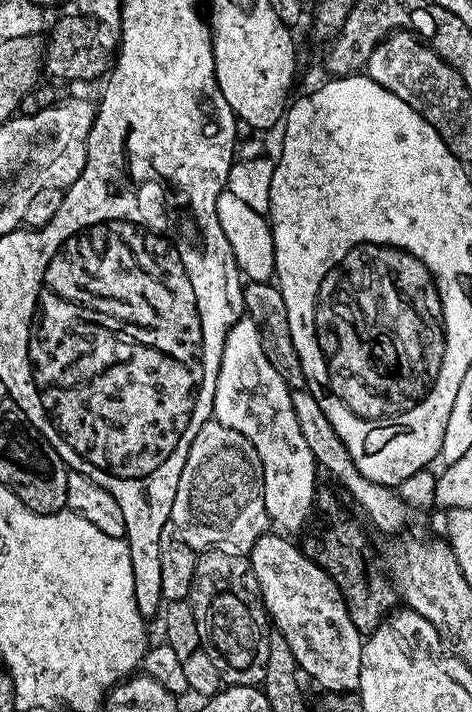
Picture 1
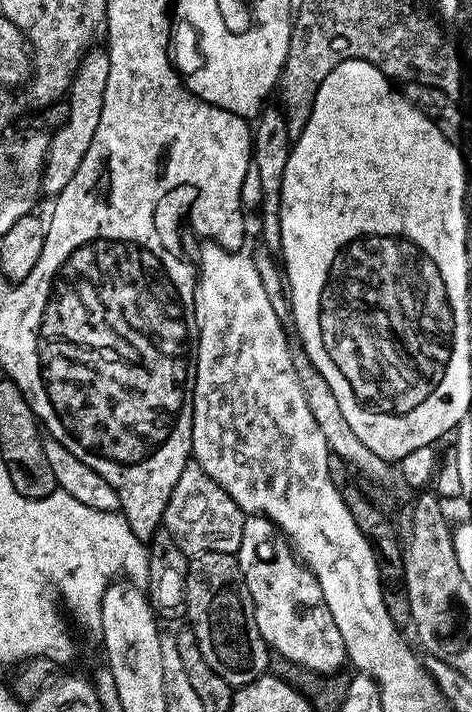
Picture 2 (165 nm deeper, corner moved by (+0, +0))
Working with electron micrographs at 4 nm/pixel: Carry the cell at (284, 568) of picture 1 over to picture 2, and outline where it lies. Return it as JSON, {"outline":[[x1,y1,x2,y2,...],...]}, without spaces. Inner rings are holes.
{"outline":[[249,515,244,522,238,559,254,602,254,618,258,622,258,634,262,634,269,649,284,654,291,661,312,672,339,673,348,660,342,634,338,634,338,626,334,626,334,614,330,614,330,606,326,606,326,598,322,598,322,586,318,586,314,574,309,568,304,567,296,553,292,551,292,546,284,539,283,532,265,516]]}

